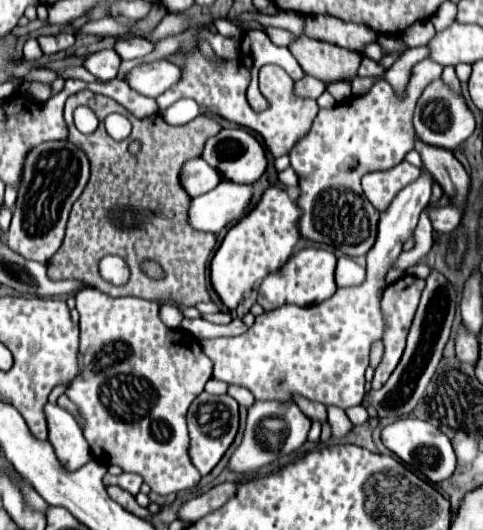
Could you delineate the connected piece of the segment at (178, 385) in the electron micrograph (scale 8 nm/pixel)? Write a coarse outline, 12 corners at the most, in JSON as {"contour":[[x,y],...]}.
{"contour":[[81,289],[67,397],[103,465],[193,489],[211,379],[159,305]]}

